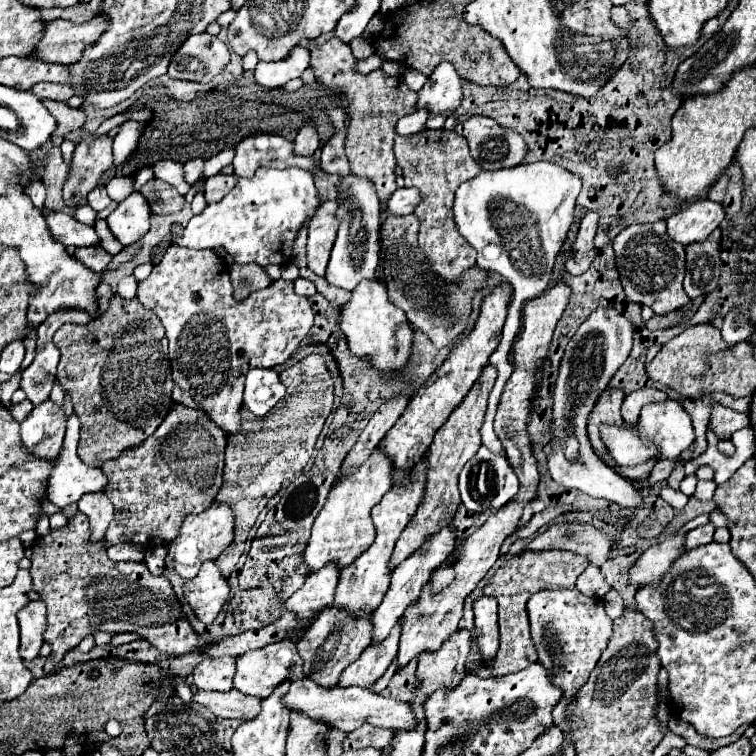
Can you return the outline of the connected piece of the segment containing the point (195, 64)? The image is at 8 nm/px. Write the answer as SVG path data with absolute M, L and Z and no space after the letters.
M206 32L190 36L174 54L168 76L176 80L210 82L230 60L224 42Z

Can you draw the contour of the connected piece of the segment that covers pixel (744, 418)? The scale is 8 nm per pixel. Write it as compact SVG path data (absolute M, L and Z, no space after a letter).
M716 402L710 406L710 422L708 428L718 436L718 440L726 440L726 436L750 424L748 414L740 414L726 406L718 406Z

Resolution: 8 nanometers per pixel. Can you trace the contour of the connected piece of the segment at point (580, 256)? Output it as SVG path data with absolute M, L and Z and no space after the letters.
M586 212L586 216L580 222L580 230L576 234L576 240L570 250L570 258L566 258L566 274L578 276L584 274L594 258L594 234L598 228L598 212Z

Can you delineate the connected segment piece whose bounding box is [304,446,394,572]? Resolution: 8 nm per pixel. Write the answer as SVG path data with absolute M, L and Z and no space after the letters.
M376 446L376 450L362 466L350 468L348 474L332 484L322 510L314 518L310 540L304 550L304 564L308 566L308 572L320 570L330 560L334 560L338 568L344 568L354 558L358 558L358 554L362 554L370 546L370 542L374 542L374 524L370 518L370 510L392 488L392 472L392 458L386 456L386 450Z

